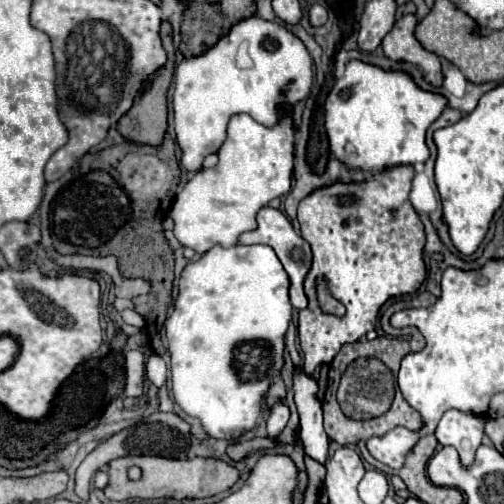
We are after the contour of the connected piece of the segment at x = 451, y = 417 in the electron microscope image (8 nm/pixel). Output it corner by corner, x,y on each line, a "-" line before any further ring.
451,409
441,417
435,437
441,445
451,445
457,449
463,467
471,467
475,451
481,445
483,423
471,413

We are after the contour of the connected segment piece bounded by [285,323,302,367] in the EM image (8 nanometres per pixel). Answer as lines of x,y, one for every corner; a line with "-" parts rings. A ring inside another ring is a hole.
290,323
285,336
286,349
290,354
294,366
302,367
301,356
296,345
297,336
297,327
293,323

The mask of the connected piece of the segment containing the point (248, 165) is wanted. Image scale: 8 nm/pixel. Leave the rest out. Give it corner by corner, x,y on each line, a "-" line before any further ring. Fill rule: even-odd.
291,107
285,109
273,127
251,121
251,117
241,117
241,113
233,115
227,125
227,139
217,151
219,163
213,169
199,169
175,197
171,217
175,221
173,233
181,245
197,253
205,253
213,245
237,245
241,233
257,227
257,211
271,199
289,193
293,181
293,151
295,123

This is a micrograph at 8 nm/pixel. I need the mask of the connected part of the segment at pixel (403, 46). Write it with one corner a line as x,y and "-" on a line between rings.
403,15
401,19
395,21
393,29
385,35
383,39
383,51
389,59
403,59
419,65
425,69
425,79
433,85
443,83
441,75
441,61
435,53
427,51
419,39
415,37
415,27
417,27
417,17
415,15

